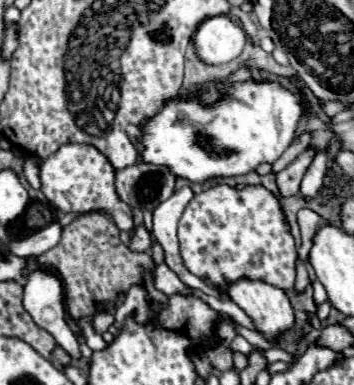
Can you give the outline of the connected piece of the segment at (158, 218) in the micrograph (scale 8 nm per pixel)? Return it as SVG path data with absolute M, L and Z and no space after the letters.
M183 186L169 200L159 204L159 208L155 208L155 212L153 212L153 236L165 250L167 266L181 278L181 282L211 296L213 294L211 288L207 288L207 284L203 284L203 280L199 280L197 276L191 276L191 272L187 272L187 268L183 268L183 260L179 256L177 226L183 216L183 210L191 198L193 198L193 190L189 186Z

